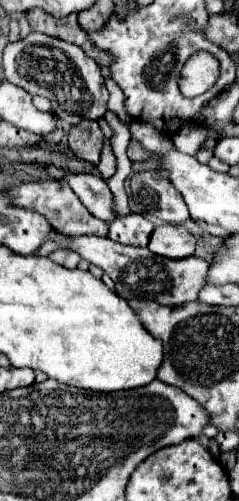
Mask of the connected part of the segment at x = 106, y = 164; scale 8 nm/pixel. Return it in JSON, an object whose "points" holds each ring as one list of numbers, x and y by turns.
{"points":[[105,139,105,147,103,147,103,155,101,155,101,161,97,163,97,169,101,173,101,179,107,181,113,173,115,173,115,155,113,155,113,149,111,149,111,141]]}

